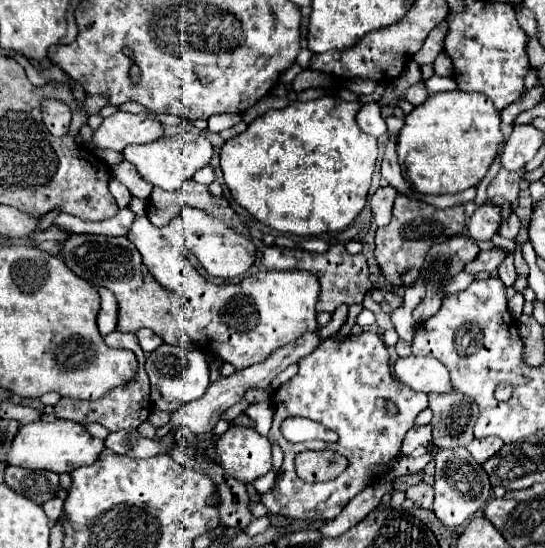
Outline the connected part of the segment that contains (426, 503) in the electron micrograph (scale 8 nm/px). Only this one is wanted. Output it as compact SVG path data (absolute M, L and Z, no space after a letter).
M422 481L422 483L418 483L418 485L408 487L406 497L408 497L414 505L418 505L418 507L422 507L422 509L432 509L434 489L432 489L428 483L424 483L424 481Z

